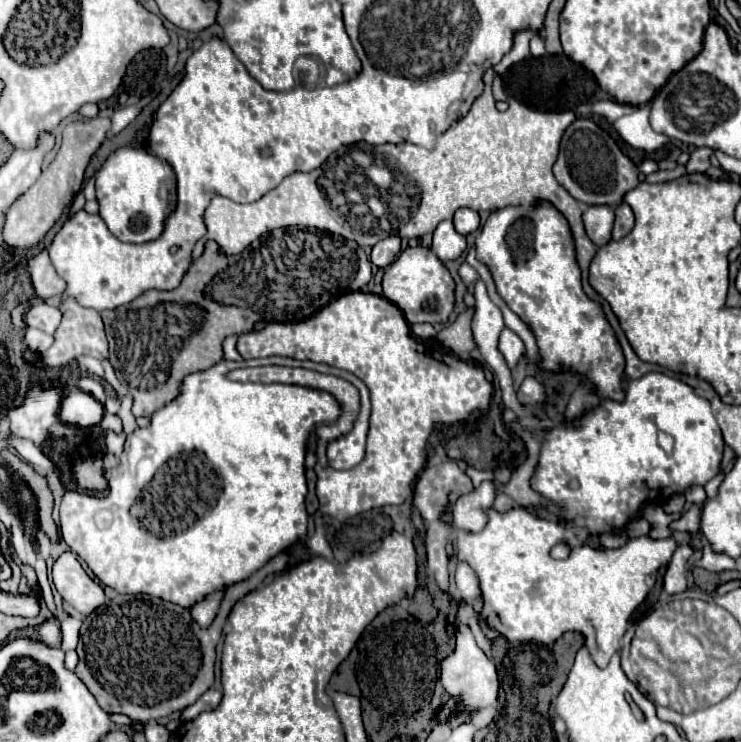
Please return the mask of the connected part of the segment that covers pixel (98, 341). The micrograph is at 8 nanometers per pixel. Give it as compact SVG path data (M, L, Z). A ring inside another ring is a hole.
M67 297L61 301L59 305L63 319L61 325L55 331L55 341L53 345L43 353L43 361L47 367L61 367L65 363L69 363L71 359L79 357L79 355L91 355L99 361L109 359L109 345L107 345L107 335L105 335L105 327L101 321L101 315L95 309L85 309L81 307L73 297Z

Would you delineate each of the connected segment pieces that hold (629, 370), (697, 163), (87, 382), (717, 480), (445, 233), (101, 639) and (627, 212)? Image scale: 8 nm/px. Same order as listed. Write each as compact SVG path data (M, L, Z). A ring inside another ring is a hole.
M611 311L605 313L605 317L607 317L609 325L613 327L615 337L617 337L617 341L619 341L619 345L621 345L621 349L623 349L623 355L625 355L625 375L627 375L627 377L643 377L643 373L651 373L651 371L655 371L655 369L659 369L657 365L643 363L643 361L637 359L637 355L633 353L627 337L625 337L625 333L623 333L623 329L619 327L619 323L617 323L617 319L615 319L615 315L613 315Z
M697 147L689 157L687 173L705 173L711 167L709 155L711 155L711 151L707 147Z
M81 377L77 381L77 387L83 389L83 391L91 391L101 401L107 399L107 393L105 393L105 389L103 389L103 385L101 385L101 381L97 377Z
M720 471L717 475L704 485L704 490L707 495L706 501L715 498L717 496L718 488L724 479L725 473Z
M441 221L433 233L431 249L443 263L455 261L465 251L465 237L453 229L451 221Z
M279 553L251 579L227 587L219 613L207 629L199 629L189 609L181 609L175 603L149 595L117 595L83 621L75 675L107 713L123 713L135 721L155 721L183 711L213 685L215 647L231 607L269 575L283 572L288 564L289 555Z
M621 203L615 207L615 225L613 225L613 239L623 239L633 229L633 211L627 203Z

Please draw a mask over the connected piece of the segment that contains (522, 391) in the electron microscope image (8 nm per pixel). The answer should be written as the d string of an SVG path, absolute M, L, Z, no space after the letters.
M527 377L527 379L521 383L519 391L517 391L517 399L519 399L523 405L533 407L535 403L541 403L541 401L545 399L545 389L543 389L543 385L541 385L535 377Z

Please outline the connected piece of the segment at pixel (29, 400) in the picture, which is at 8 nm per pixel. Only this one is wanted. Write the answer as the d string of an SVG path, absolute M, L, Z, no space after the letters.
M43 375L41 379L35 379L29 385L29 389L27 389L27 393L23 397L23 403L19 407L13 407L13 409L7 411L7 419L11 423L11 433L15 437L23 437L23 439L33 441L39 449L43 447L43 443L47 439L57 439L49 431L49 427L53 427L53 425L65 425L59 419L59 409L61 409L61 401L63 401L63 395L67 393L67 389L69 389L69 385L63 383L59 377L47 377L47 375Z

